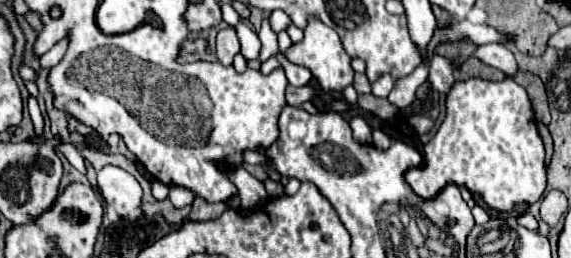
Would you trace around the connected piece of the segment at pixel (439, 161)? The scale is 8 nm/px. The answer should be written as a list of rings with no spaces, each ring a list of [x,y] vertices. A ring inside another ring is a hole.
[[[511,79],[505,81],[461,81],[447,95],[447,117],[441,123],[435,137],[425,145],[423,167],[409,169],[405,181],[411,189],[423,197],[431,199],[445,185],[455,183],[467,187],[471,193],[483,197],[483,201],[497,211],[511,211],[517,203],[533,205],[545,191],[547,169],[545,169],[545,149],[539,137],[535,115],[527,91]]]

